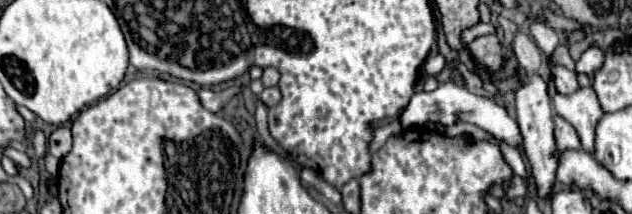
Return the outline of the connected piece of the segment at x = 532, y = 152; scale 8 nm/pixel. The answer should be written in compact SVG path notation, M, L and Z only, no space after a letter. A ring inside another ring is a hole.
M527 75L515 93L517 99L517 125L523 137L523 155L531 167L531 175L535 179L537 195L539 197L549 197L553 185L555 185L555 175L557 175L557 147L553 139L553 109L547 93L547 83L539 75Z

